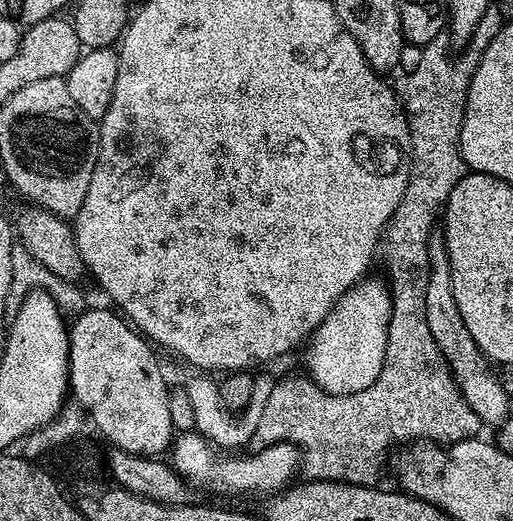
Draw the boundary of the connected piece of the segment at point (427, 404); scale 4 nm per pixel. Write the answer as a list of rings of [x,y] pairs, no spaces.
[[[441,33],[423,47],[421,61],[417,68],[402,75],[403,83],[397,86],[399,101],[407,114],[407,123],[411,133],[411,171],[409,184],[397,212],[387,221],[385,231],[385,250],[387,246],[387,274],[391,292],[391,315],[385,344],[385,360],[381,376],[365,392],[352,394],[326,394],[310,377],[282,378],[276,381],[261,420],[258,421],[256,434],[250,445],[255,448],[272,446],[278,442],[291,442],[299,447],[301,455],[301,474],[307,480],[324,482],[350,482],[353,486],[374,487],[383,470],[383,453],[390,446],[398,447],[408,440],[426,440],[436,444],[450,444],[469,440],[480,433],[481,423],[477,412],[469,408],[463,399],[459,385],[456,384],[447,361],[437,348],[437,340],[429,333],[429,324],[425,324],[425,286],[429,284],[429,236],[437,226],[437,215],[447,205],[449,192],[469,172],[465,160],[459,151],[461,124],[465,116],[467,89],[471,77],[483,55],[483,46],[471,46],[464,54],[454,58],[451,55],[452,43],[446,33]]]

